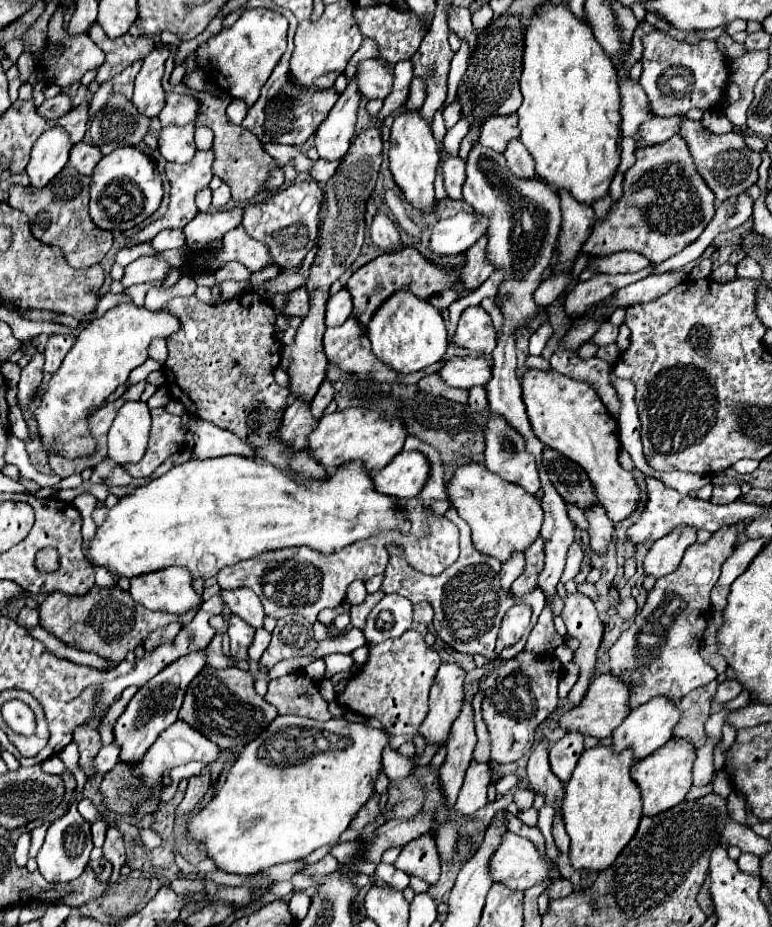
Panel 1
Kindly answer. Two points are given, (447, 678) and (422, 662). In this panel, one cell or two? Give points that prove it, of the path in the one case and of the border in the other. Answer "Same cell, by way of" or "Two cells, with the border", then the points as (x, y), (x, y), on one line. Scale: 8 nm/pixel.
Two cells, with the border (419, 735), (420, 725), (426, 719), (429, 711), (430, 689), (441, 662)

